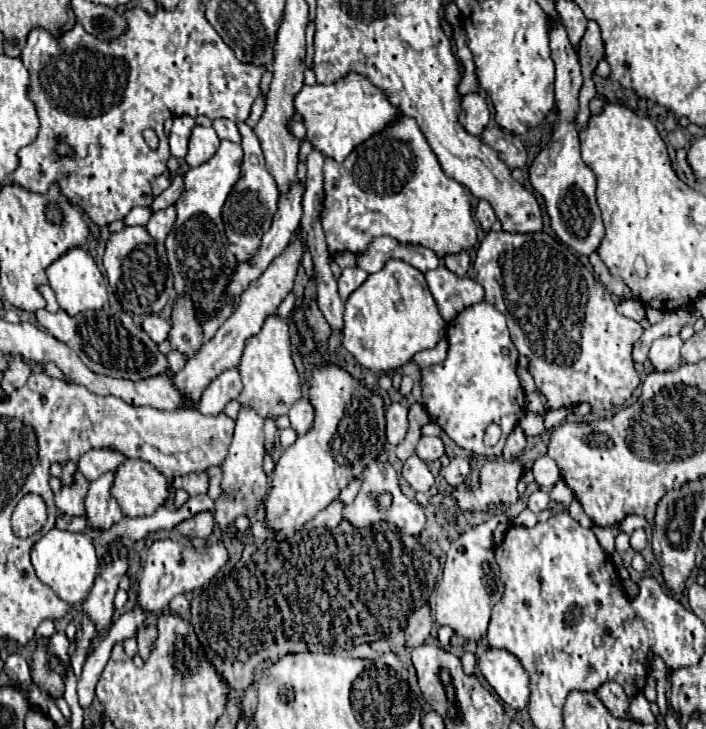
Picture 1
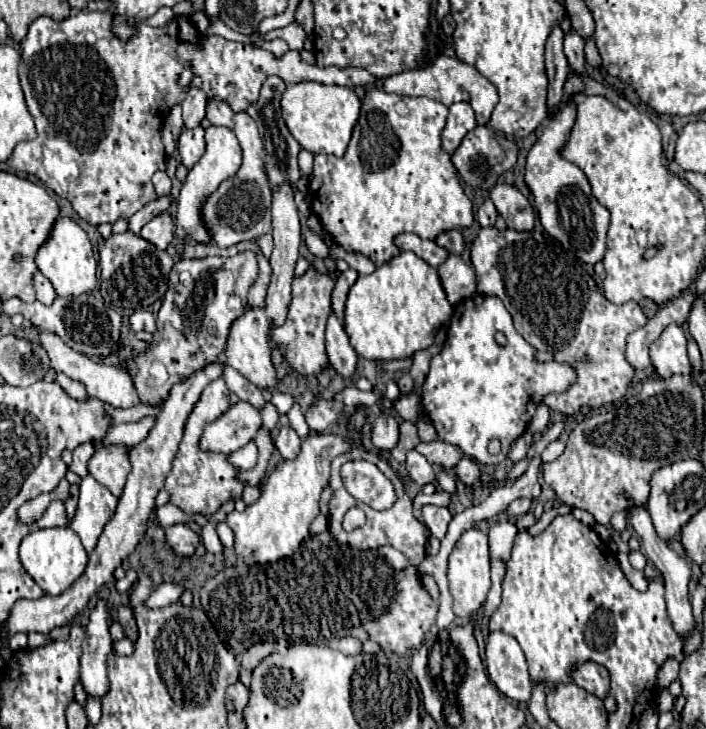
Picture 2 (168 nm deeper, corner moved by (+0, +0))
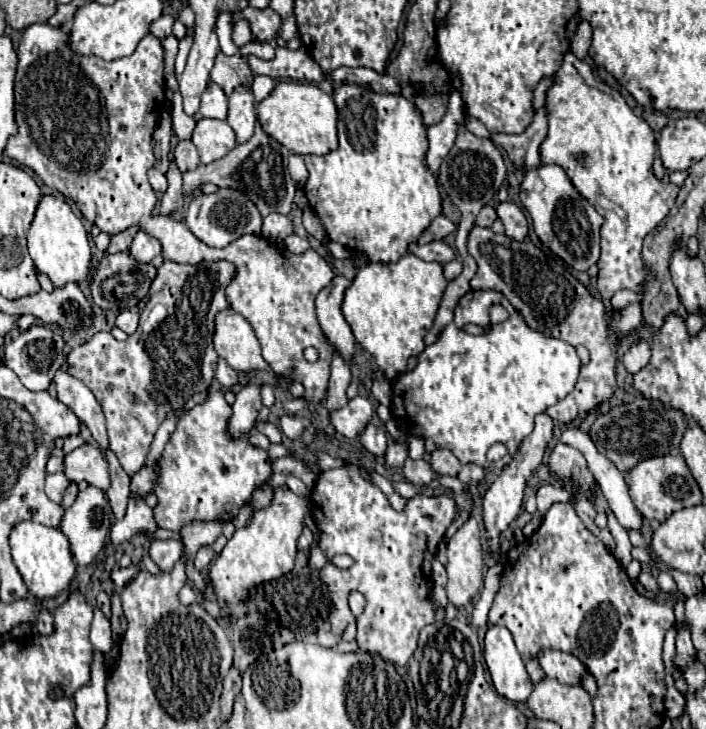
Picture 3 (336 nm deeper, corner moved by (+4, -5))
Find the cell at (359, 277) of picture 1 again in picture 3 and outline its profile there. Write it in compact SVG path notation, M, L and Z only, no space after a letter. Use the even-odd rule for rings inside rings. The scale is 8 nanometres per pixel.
M334 276L334 280L316 296L316 314L318 322L328 338L328 342L338 350L346 360L354 354L354 336L348 326L348 322L342 316L342 298L346 288L350 286L350 280L344 276Z

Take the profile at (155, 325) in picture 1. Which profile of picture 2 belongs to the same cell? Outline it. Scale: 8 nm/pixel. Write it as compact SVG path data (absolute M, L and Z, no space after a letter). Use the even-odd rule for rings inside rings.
M136 309L130 317L130 327L132 331L148 331L148 333L154 333L154 315L150 311L144 311L144 309Z

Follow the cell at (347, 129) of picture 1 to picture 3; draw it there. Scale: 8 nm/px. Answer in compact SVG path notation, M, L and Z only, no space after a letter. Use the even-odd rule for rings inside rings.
M278 82L272 94L258 106L258 120L270 136L274 136L292 154L326 154L338 148L338 108L334 96L324 92L318 84Z

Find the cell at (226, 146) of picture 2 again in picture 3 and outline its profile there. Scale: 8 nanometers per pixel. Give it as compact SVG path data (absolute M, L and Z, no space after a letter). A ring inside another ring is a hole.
M206 118L198 120L194 134L192 134L192 142L196 144L196 148L200 152L202 164L210 164L214 160L220 160L236 146L234 130L230 128L228 122L206 120Z

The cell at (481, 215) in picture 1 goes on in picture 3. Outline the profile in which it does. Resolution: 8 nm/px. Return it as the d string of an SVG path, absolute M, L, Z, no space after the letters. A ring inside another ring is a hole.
M484 206L484 208L480 210L480 214L476 216L476 224L478 224L478 226L492 226L494 220L496 220L496 212L494 212L492 206Z

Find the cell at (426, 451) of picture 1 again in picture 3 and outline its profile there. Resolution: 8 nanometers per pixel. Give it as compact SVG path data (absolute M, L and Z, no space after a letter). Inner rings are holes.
M436 448L430 456L432 456L430 468L432 468L432 472L436 472L440 476L456 476L462 468L458 458L446 448Z

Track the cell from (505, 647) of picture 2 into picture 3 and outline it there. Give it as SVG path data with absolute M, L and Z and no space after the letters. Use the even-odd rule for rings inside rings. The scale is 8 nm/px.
M488 628L484 642L484 660L488 664L488 672L496 692L510 702L526 702L534 684L526 674L524 662L514 646L508 628Z

